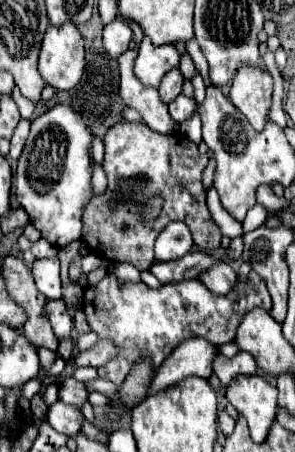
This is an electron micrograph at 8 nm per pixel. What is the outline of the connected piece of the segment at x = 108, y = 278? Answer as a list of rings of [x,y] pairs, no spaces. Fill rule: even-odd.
[[[253,270],[249,272],[247,280],[237,278],[231,294],[227,296],[213,294],[197,280],[165,284],[153,290],[143,282],[117,284],[117,276],[108,273],[93,286],[93,290],[87,288],[83,306],[91,330],[99,338],[111,340],[117,348],[121,360],[109,360],[109,364],[99,368],[99,378],[111,380],[117,386],[121,386],[133,364],[141,358],[149,358],[153,372],[157,372],[161,362],[171,354],[171,350],[187,338],[205,338],[215,348],[233,342],[241,318],[247,314],[247,310],[253,308],[271,310],[271,298],[265,280]]]

